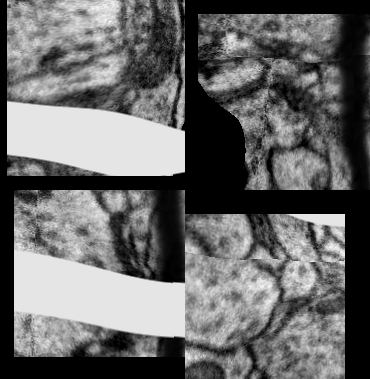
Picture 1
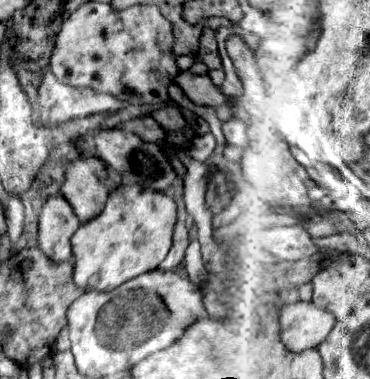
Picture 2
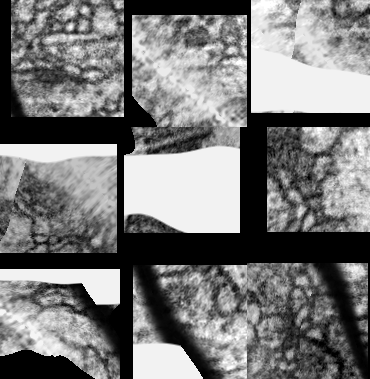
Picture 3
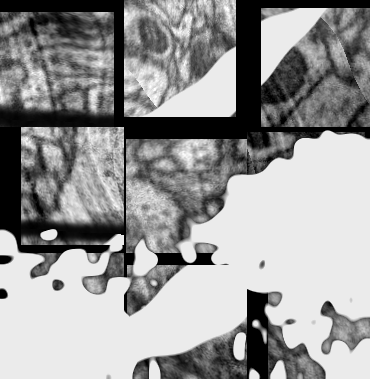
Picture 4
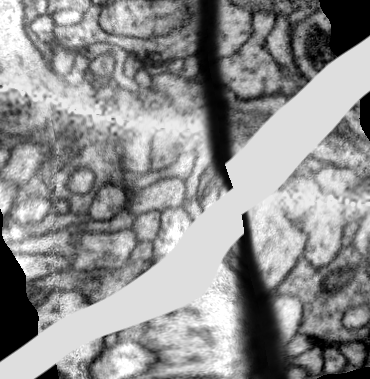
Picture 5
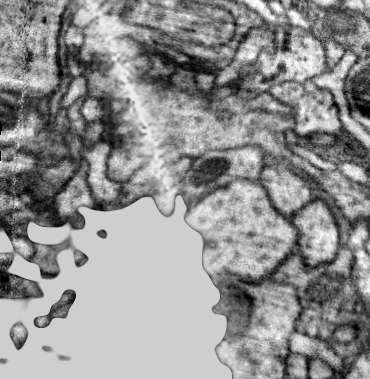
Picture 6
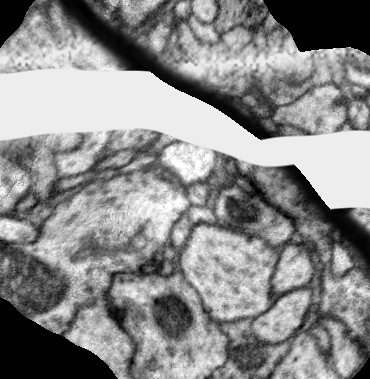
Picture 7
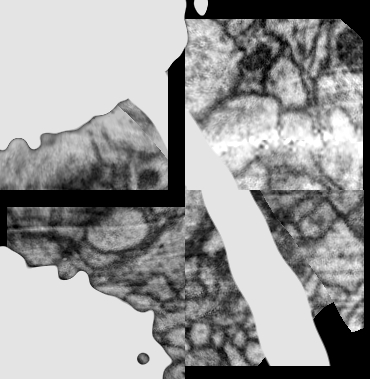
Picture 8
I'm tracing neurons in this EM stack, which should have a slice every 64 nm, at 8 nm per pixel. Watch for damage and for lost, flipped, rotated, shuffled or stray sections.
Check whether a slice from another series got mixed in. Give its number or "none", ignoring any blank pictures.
3

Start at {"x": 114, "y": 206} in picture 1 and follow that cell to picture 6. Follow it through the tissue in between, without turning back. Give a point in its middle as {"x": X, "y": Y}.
{"x": 78, "y": 86}

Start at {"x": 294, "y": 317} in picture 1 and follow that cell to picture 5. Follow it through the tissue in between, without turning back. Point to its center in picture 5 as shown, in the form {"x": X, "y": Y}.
{"x": 332, "y": 289}

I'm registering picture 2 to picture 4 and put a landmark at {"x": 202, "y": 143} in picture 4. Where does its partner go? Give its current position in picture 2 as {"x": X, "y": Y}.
{"x": 292, "y": 230}

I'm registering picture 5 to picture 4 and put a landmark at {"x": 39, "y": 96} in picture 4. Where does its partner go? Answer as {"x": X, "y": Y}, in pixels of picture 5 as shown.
{"x": 161, "y": 57}

